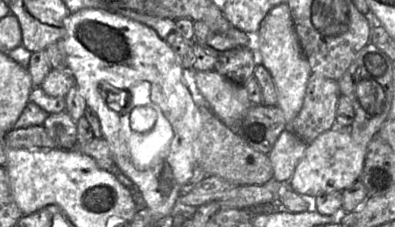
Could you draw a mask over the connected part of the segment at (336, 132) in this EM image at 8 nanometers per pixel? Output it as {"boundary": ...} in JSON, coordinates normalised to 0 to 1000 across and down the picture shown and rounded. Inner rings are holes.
{"boundary":[[[843,559],[777,639],[765,700],[754,714],[732,793],[737,828],[762,863],[803,868],[810,855],[868,841],[914,775],[932,639],[904,630],[889,599],[886,559]]]}

